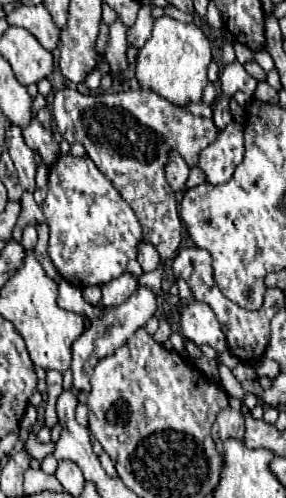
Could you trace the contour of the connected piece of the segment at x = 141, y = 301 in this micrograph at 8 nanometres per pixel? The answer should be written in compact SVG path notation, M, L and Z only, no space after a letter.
M65 279L59 283L59 301L57 301L61 307L65 309L71 309L79 315L83 315L87 321L89 321L89 327L81 333L81 337L77 337L73 341L73 347L71 347L71 353L73 353L73 361L71 361L71 373L73 373L73 387L79 389L79 391L85 391L89 393L89 379L93 375L93 367L97 365L99 359L103 357L109 357L113 355L121 345L125 345L129 341L129 337L141 329L147 319L151 315L155 315L157 311L157 301L155 301L155 293L147 287L139 287L133 297L129 297L125 303L117 305L117 307L99 307L99 305L91 305L87 303L79 289L71 283L67 283Z

